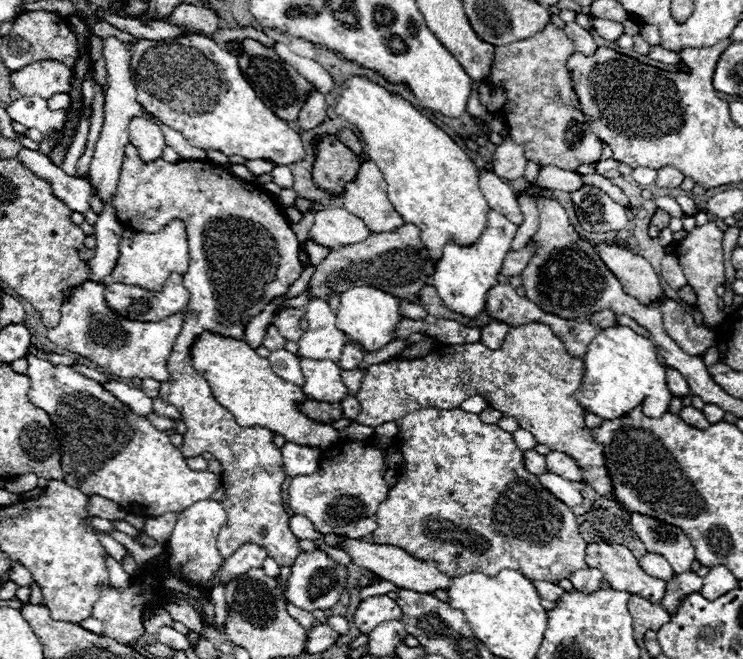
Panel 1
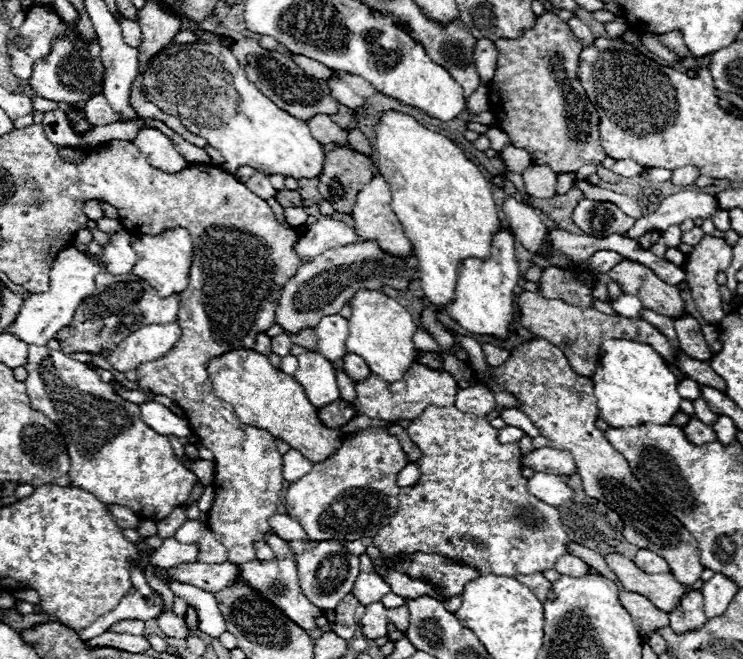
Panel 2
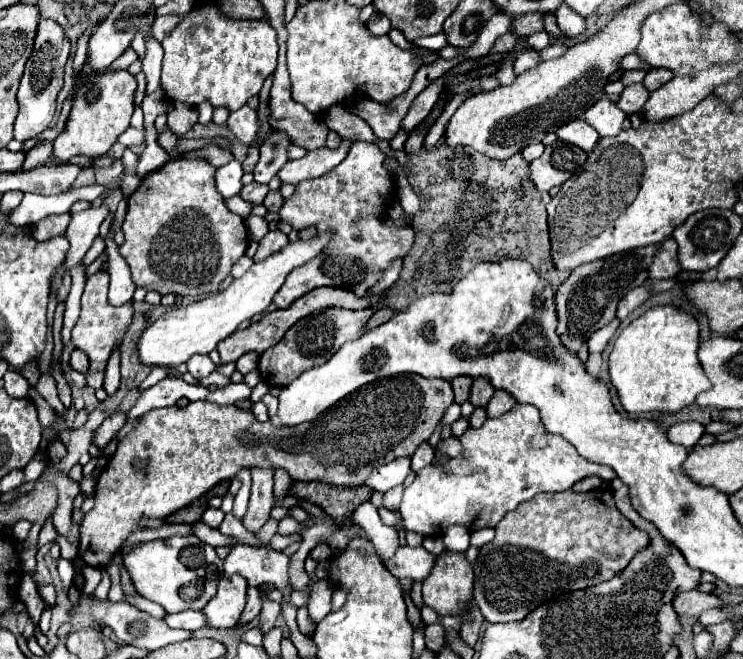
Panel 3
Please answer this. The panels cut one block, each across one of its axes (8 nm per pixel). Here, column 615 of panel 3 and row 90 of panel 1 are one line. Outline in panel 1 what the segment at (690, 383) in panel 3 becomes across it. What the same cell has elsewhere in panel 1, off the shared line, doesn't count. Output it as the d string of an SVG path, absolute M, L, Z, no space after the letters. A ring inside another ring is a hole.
M364 78L346 82L336 114L354 124L364 136L362 142L370 150L368 156L378 164L388 184L388 200L392 200L404 222L420 228L422 244L434 266L450 240L458 246L472 246L480 240L488 224L490 206L478 186L476 164L446 132L422 116L410 102Z

